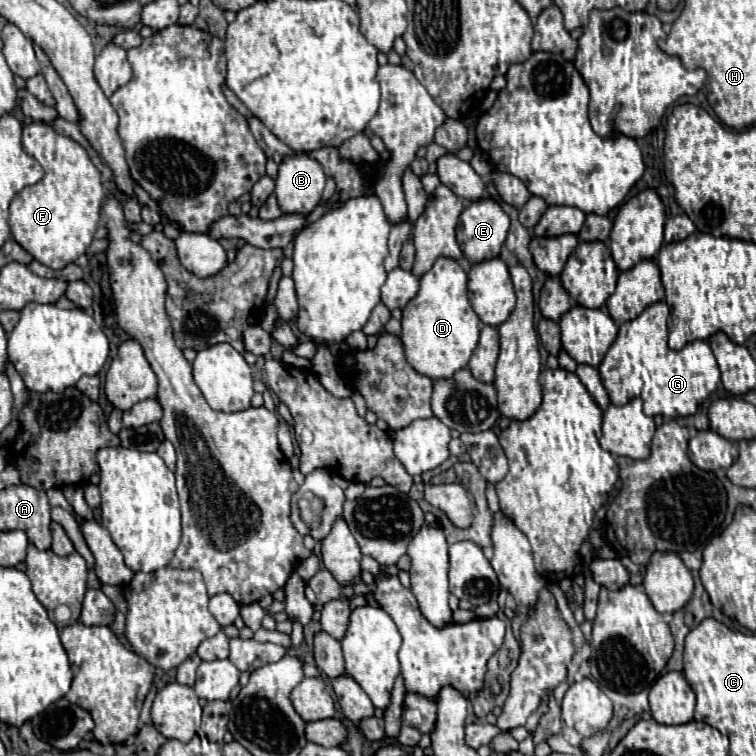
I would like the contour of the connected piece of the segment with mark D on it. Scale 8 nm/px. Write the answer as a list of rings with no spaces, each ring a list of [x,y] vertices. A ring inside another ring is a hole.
[[[438,258],[432,270],[420,278],[418,296],[406,304],[402,314],[400,340],[404,344],[406,360],[416,372],[432,380],[448,380],[458,370],[468,366],[470,356],[478,344],[480,326],[480,318],[468,300],[466,272],[456,260]]]

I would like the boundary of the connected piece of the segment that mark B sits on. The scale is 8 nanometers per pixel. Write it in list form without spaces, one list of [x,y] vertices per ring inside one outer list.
[[[298,152],[282,160],[274,190],[282,214],[308,216],[320,204],[324,184],[322,166],[308,154]]]

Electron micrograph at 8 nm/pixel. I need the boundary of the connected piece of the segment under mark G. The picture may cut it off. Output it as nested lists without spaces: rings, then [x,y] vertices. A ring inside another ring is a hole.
[[[656,302],[638,318],[620,326],[616,342],[598,366],[602,384],[608,390],[612,404],[622,406],[632,398],[642,398],[646,416],[664,416],[674,420],[678,416],[696,414],[696,410],[718,388],[720,370],[708,342],[696,340],[678,352],[668,348],[666,320],[669,313],[664,302]]]

